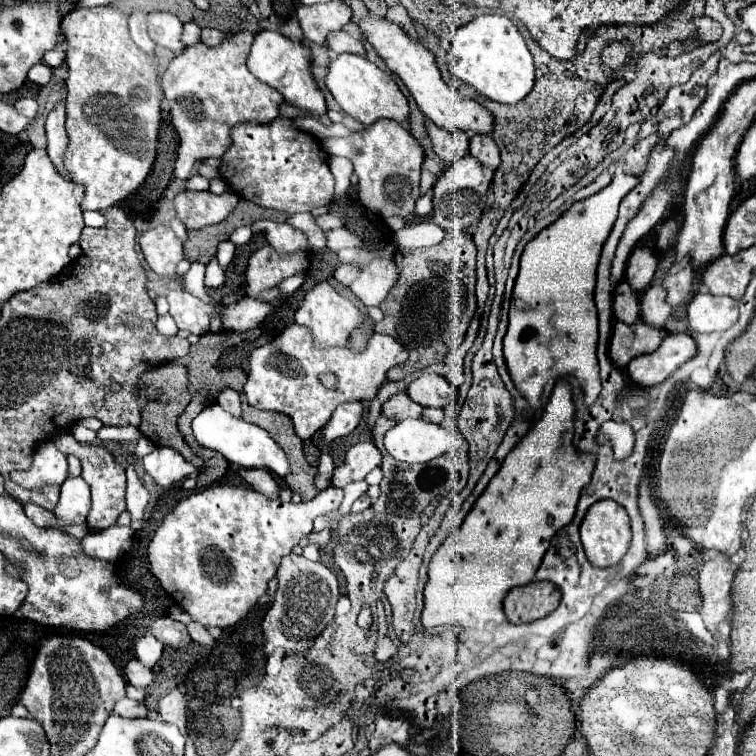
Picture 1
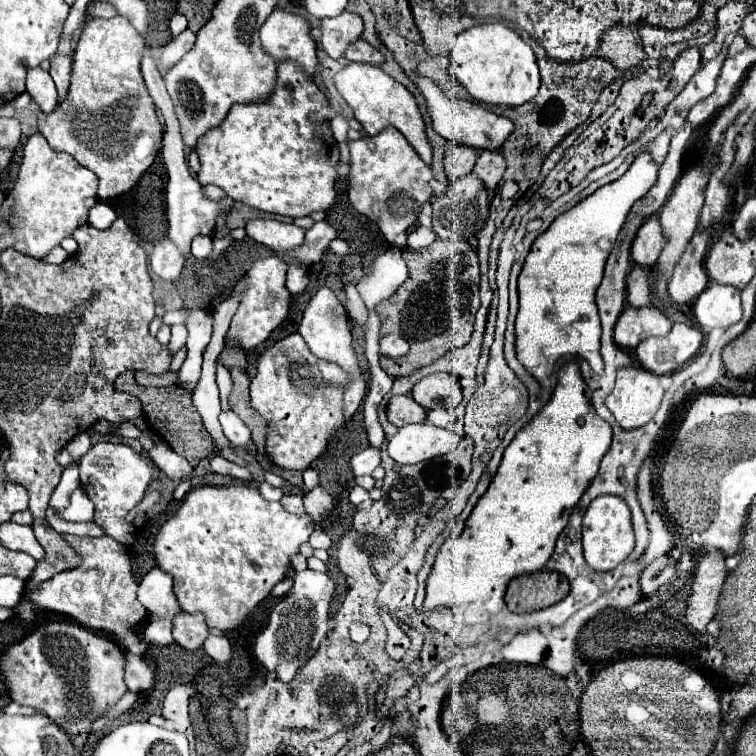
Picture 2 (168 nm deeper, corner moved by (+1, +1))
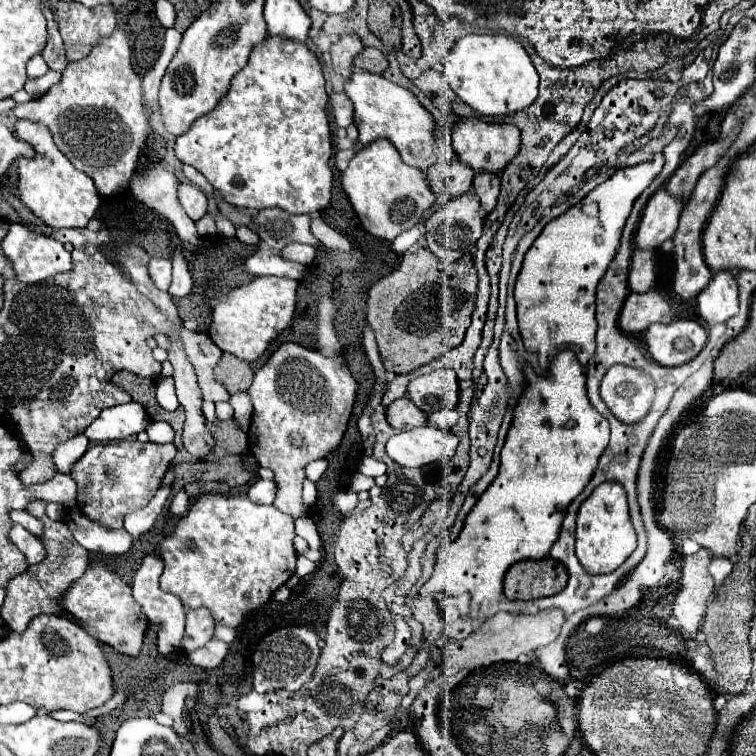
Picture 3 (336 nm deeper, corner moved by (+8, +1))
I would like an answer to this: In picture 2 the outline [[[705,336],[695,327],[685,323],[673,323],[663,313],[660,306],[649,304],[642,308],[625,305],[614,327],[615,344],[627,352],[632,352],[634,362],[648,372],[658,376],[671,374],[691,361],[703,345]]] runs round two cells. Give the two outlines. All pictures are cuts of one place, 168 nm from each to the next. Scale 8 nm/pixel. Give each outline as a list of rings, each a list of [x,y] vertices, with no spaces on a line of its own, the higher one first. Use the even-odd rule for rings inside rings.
[[[649,304],[642,308],[625,305],[614,327],[615,344],[627,352],[635,351],[640,342],[653,336],[666,336],[673,322],[660,306]]]
[[[673,323],[666,336],[653,336],[640,342],[632,356],[635,364],[648,369],[648,372],[669,375],[697,355],[704,337],[698,326]]]

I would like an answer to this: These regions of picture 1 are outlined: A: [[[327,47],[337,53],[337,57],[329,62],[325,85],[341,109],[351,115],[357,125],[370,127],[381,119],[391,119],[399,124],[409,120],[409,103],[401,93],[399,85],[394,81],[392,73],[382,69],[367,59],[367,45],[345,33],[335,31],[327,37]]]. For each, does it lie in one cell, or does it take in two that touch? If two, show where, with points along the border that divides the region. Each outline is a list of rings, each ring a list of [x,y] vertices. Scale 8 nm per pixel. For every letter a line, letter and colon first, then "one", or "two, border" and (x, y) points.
A: two, border (337, 55), (351, 52), (365, 56)

